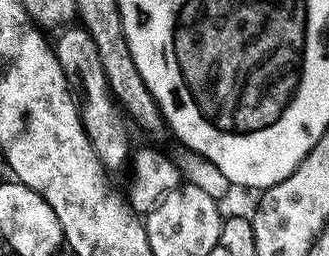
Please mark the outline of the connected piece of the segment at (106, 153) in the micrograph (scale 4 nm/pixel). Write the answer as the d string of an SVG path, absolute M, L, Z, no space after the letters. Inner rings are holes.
M78 25L63 30L59 35L62 36L59 37L58 43L56 42L58 60L67 76L76 81L77 90L80 92L80 110L86 136L92 141L98 156L107 168L114 169L122 162L125 164L132 148L130 149L130 145L126 141L126 133L122 121L118 117L120 111L110 94L110 87L104 77L104 69L100 65L100 53L96 53L96 45L92 41L92 37ZM80 90L82 90L82 95Z

